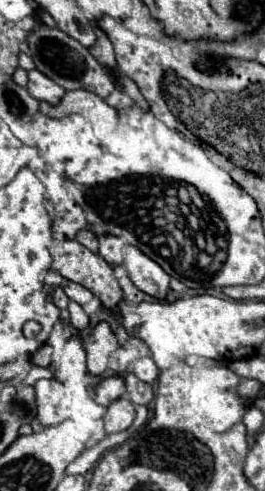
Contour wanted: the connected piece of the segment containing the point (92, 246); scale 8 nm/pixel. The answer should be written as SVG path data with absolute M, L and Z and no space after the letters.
M84 229L84 231L80 231L78 235L76 235L76 241L80 241L84 247L88 247L92 253L98 253L98 239L96 239L96 235L92 233L92 231L88 231L88 229Z

